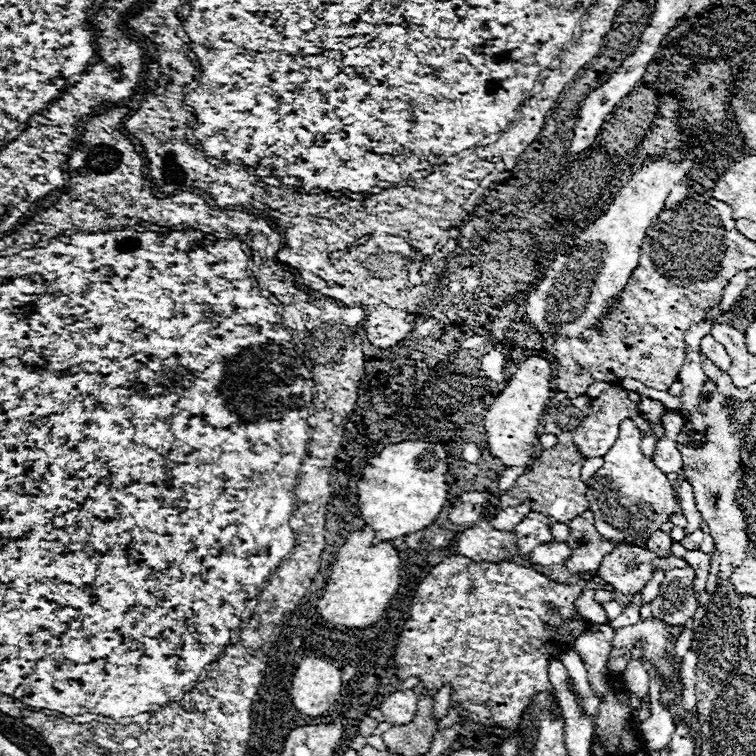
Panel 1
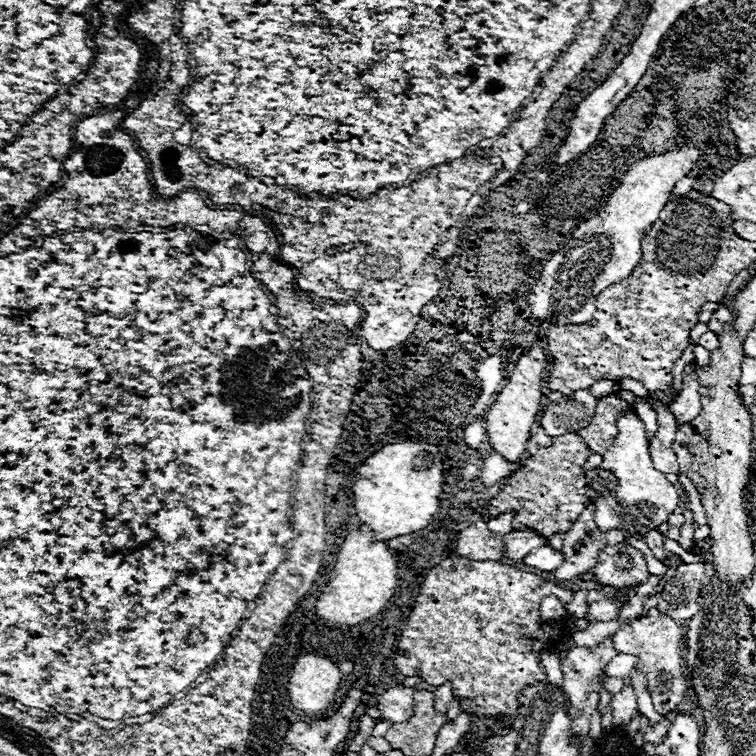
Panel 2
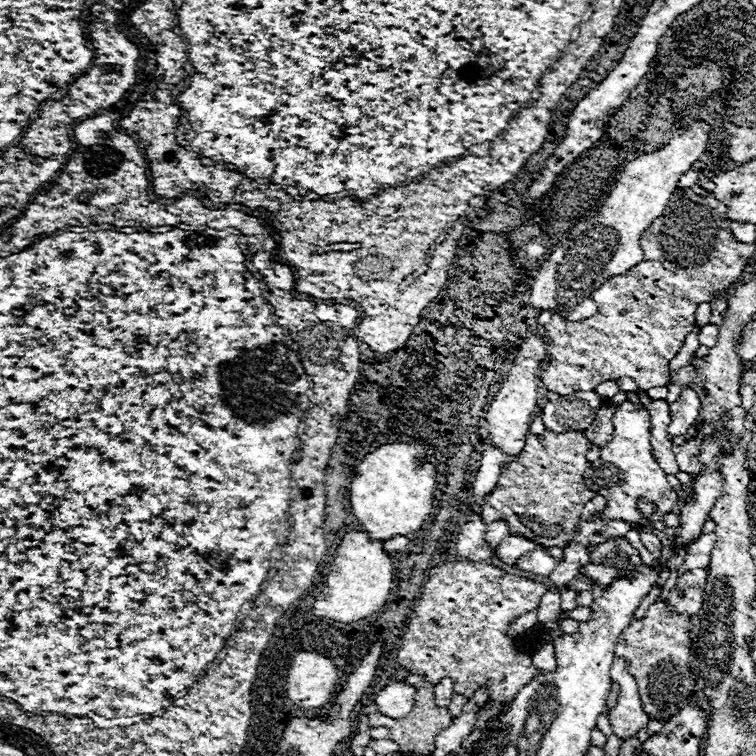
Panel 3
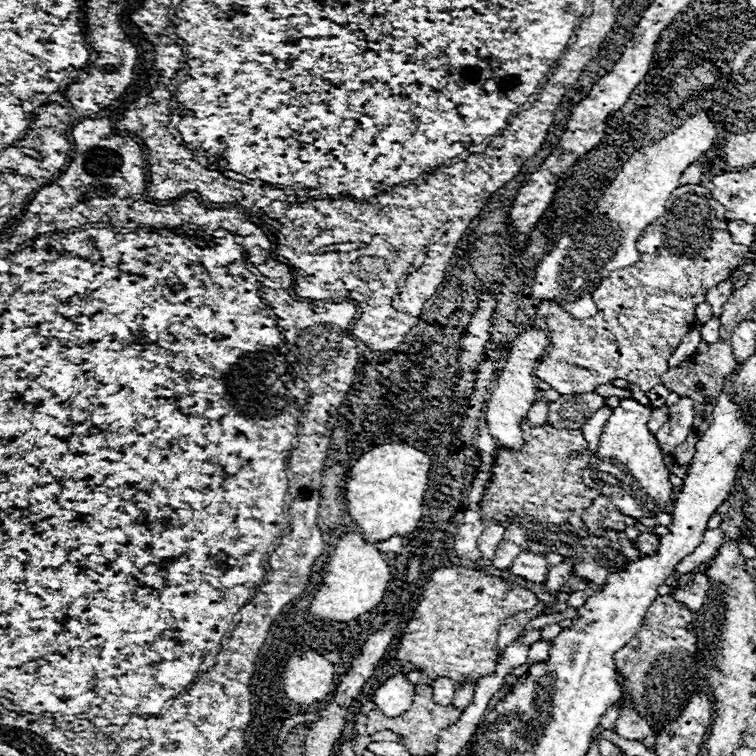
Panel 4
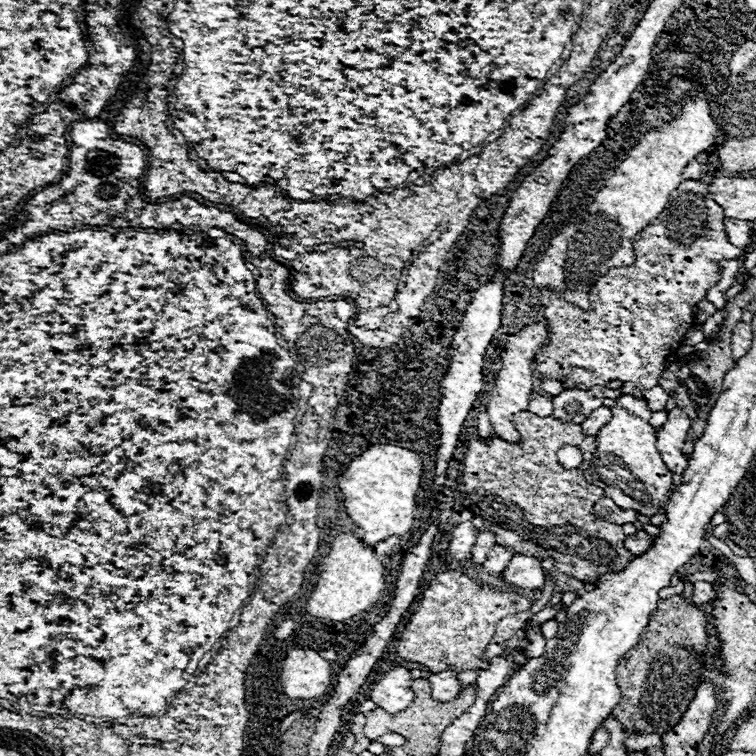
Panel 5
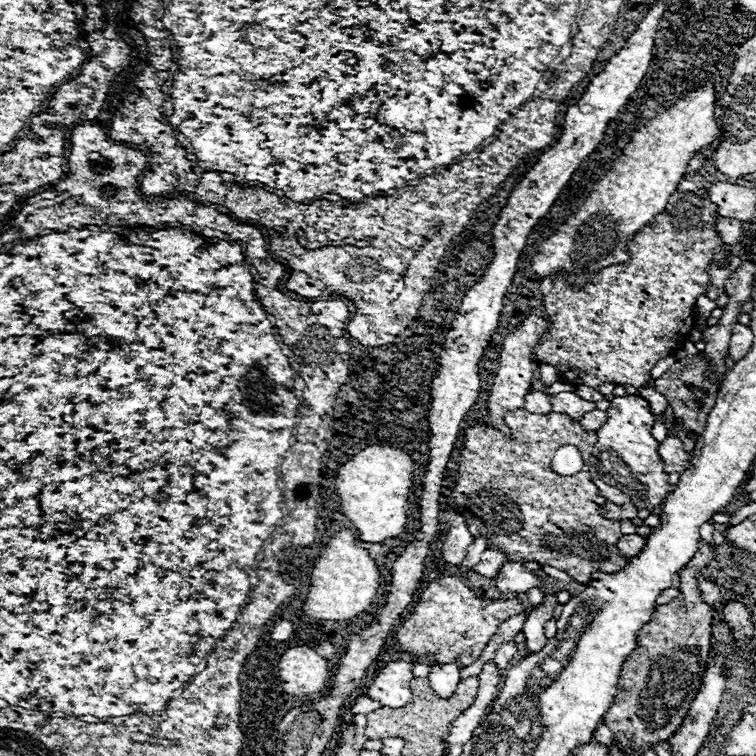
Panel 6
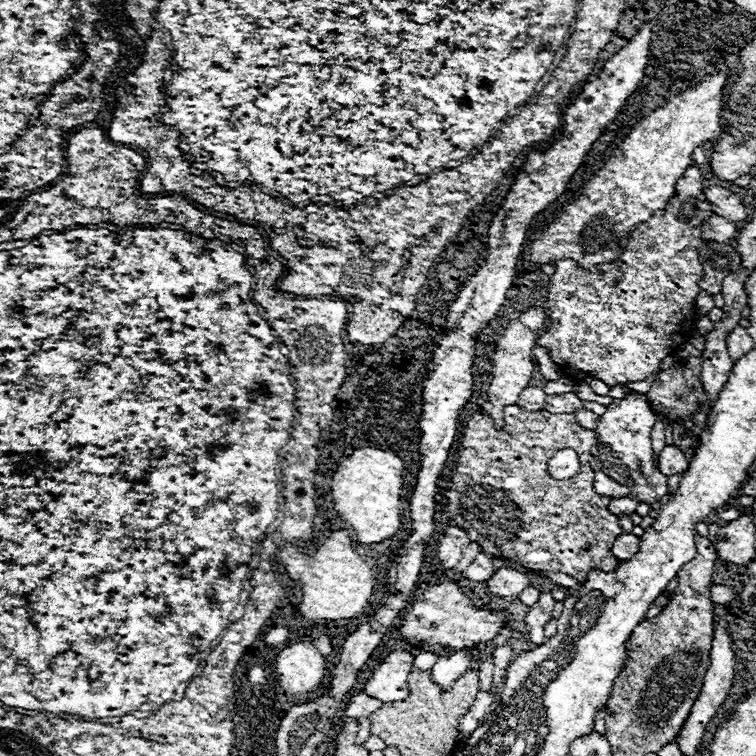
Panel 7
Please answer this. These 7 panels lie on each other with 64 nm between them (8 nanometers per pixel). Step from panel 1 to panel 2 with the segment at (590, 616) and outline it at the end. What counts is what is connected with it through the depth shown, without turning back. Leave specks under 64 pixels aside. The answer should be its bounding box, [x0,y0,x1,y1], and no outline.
[566,590,588,618]

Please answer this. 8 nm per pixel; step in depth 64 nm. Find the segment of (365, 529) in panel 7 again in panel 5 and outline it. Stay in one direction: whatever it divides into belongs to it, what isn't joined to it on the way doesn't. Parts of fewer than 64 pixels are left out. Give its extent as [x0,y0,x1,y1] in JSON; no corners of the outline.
[338,444,422,544]

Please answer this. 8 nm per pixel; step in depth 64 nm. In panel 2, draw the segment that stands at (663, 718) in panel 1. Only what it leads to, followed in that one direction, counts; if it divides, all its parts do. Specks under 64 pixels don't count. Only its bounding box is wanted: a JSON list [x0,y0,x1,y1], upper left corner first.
[644,716,670,744]

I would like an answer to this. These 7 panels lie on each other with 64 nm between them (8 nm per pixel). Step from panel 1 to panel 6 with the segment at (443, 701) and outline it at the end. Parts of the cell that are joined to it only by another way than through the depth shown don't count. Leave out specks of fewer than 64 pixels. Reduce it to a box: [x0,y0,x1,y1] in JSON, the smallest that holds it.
[430,662,460,696]

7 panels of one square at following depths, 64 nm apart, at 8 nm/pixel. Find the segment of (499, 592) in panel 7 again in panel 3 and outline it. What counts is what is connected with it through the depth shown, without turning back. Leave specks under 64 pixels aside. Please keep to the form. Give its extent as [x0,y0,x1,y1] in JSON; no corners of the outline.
[516,548,556,576]

